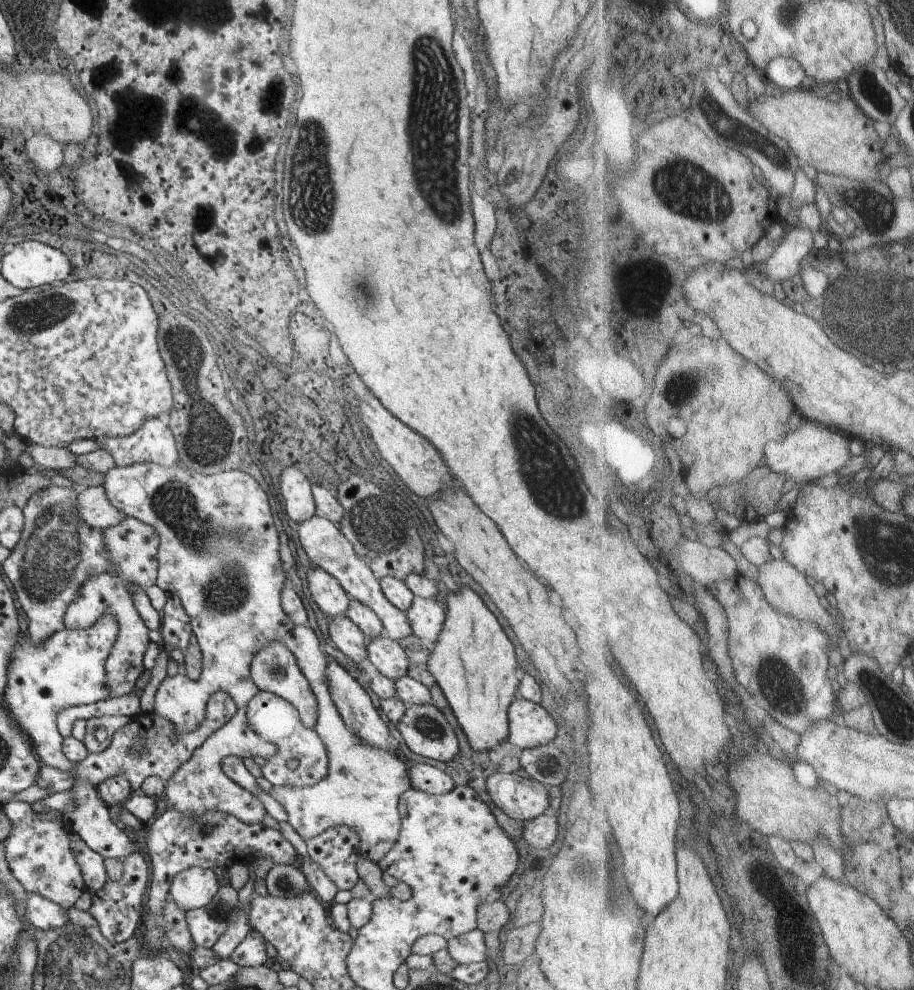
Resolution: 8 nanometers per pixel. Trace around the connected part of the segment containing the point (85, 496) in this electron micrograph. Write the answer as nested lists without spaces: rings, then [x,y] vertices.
[[[103,486],[79,488],[77,506],[83,522],[100,531],[114,527],[126,518],[126,514],[110,503]]]

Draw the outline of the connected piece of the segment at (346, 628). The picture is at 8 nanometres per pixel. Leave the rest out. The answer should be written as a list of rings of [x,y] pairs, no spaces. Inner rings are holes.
[[[346,616],[326,619],[327,638],[334,642],[336,648],[355,663],[367,658],[366,636]]]

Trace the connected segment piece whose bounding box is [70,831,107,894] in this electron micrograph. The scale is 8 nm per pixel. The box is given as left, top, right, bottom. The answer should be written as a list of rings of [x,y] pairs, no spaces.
[[[70,831],[71,850],[76,853],[76,861],[80,866],[86,890],[95,894],[107,882],[107,873],[103,864],[103,857],[90,849],[76,833]]]

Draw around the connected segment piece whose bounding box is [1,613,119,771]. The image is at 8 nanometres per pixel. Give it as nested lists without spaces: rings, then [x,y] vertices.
[[[110,613],[89,628],[60,630],[42,645],[32,645],[29,636],[19,635],[1,702],[32,741],[43,765],[64,771],[74,769],[75,765],[64,757],[65,739],[58,731],[56,716],[65,707],[93,704],[110,698],[105,663],[118,638],[119,620]]]

